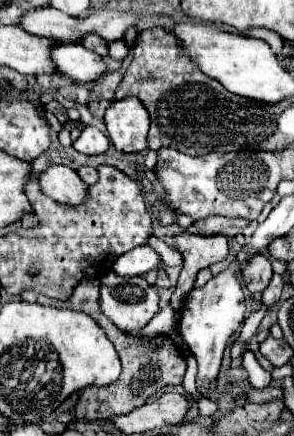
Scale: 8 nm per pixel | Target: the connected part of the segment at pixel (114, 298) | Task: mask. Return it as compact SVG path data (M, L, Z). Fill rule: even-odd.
M109 271L101 277L101 293L99 293L101 311L123 331L131 333L143 329L159 311L159 297L155 287L151 287L143 277L121 277L115 271Z

